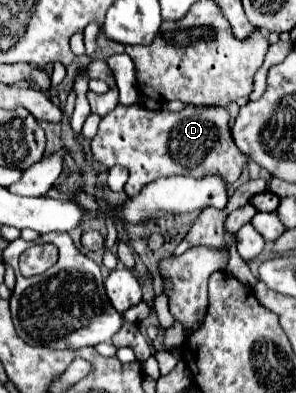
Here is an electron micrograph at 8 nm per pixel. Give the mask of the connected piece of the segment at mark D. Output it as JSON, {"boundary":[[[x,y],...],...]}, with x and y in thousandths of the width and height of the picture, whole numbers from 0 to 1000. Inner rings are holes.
{"boundary":[[[473,262],[399,267],[338,308],[331,344],[304,364],[318,410],[351,425],[426,425],[439,450],[426,491],[466,491],[500,461],[568,445],[757,440],[770,466],[791,466],[838,399],[797,374],[777,333],[777,288],[757,272],[628,267],[608,282],[507,282]]]}

